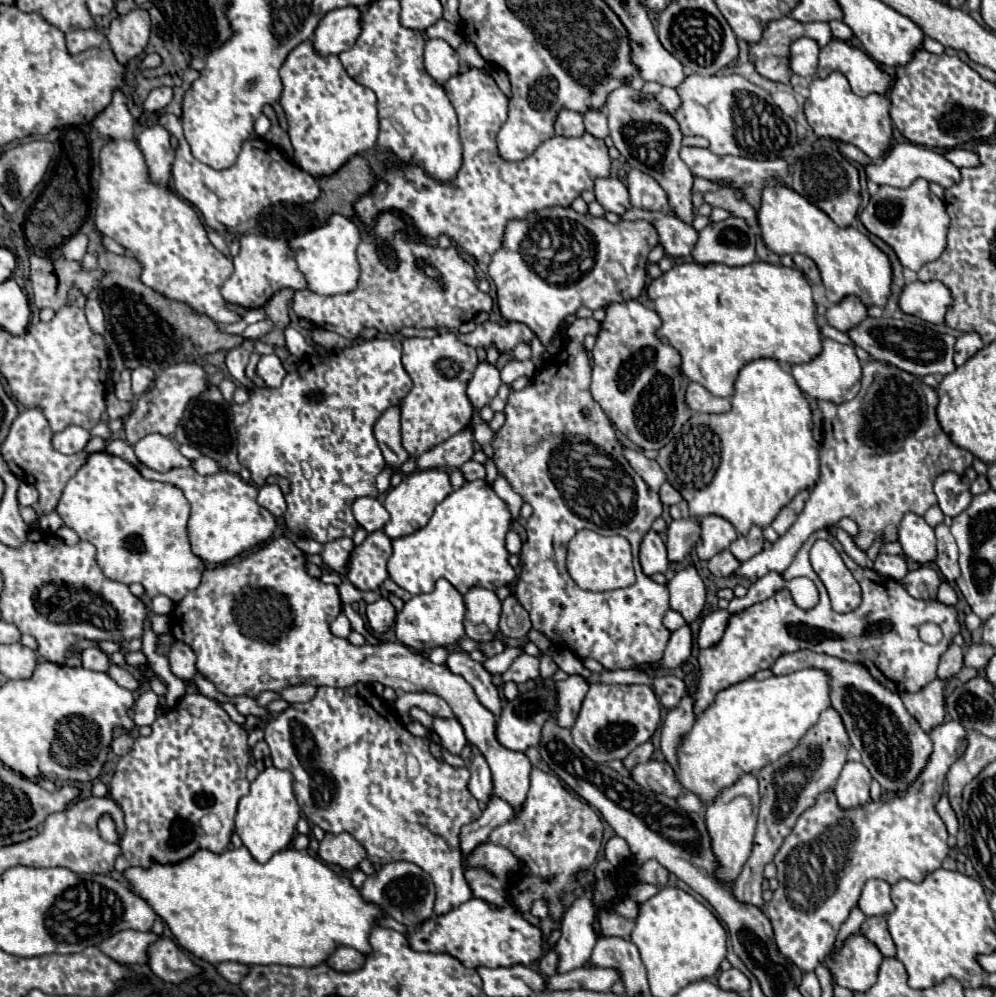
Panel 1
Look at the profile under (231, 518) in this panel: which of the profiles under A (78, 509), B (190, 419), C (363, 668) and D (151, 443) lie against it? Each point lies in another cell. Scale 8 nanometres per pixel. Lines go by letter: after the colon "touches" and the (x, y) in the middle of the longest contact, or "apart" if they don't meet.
A: touches (168, 482)
B: touches (229, 470)
C: touches (245, 552)
D: touches (152, 467)

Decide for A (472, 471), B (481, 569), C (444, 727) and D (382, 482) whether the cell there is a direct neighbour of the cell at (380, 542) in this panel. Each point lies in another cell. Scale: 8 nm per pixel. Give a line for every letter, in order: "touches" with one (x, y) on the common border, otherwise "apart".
A: apart
B: touches (389, 558)
C: apart
D: apart

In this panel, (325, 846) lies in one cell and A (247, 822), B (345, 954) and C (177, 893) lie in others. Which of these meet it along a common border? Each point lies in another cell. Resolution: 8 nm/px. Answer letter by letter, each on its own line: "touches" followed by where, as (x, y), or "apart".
A: apart
B: apart
C: touches (322, 860)

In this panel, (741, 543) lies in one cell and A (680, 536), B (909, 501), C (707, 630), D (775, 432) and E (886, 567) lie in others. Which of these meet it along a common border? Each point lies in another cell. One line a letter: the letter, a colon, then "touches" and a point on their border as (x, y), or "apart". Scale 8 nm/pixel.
A: apart
B: touches (754, 555)
C: apart
D: touches (750, 527)
E: apart

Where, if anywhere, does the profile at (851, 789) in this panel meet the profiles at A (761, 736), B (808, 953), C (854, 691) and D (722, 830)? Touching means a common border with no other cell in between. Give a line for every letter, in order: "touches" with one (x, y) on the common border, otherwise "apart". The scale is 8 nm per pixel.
A: apart
B: touches (847, 807)
C: touches (867, 769)
D: apart

